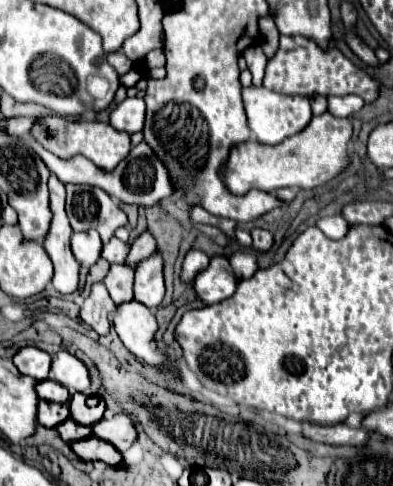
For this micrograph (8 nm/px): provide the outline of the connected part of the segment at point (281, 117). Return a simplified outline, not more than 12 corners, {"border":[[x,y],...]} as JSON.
{"border":[[242,91],[250,131],[264,145],[298,135],[312,119],[306,97]]}

